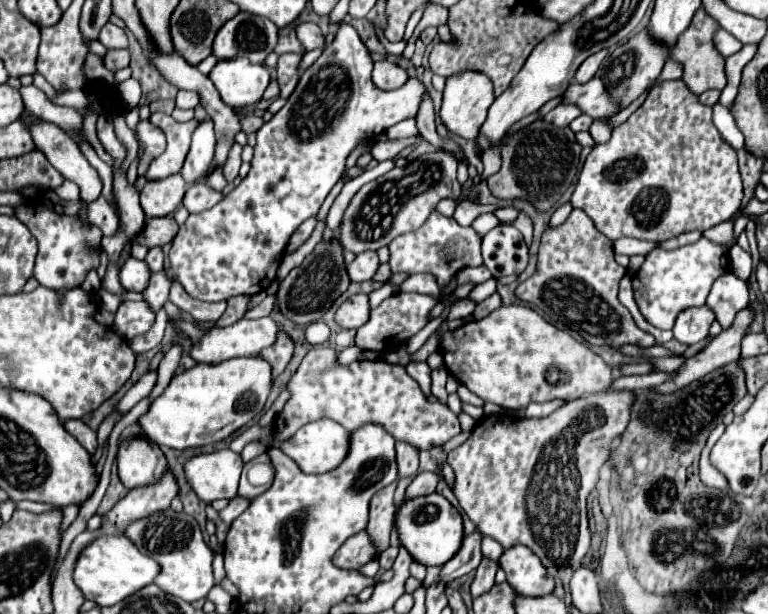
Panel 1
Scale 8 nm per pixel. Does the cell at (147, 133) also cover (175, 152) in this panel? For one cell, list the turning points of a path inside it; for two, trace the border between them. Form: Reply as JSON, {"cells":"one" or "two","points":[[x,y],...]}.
{"cells":"two","points":[[145,177],[150,163],[156,157],[159,157],[167,147],[166,134],[162,131],[161,127],[154,125],[150,118]]}

